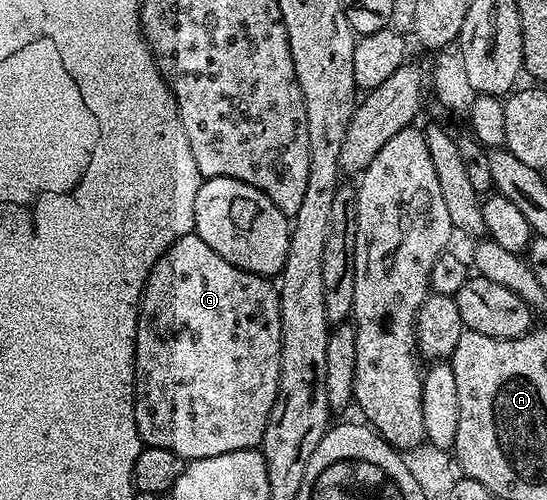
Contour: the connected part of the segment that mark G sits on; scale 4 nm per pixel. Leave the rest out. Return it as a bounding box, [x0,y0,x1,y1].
[134,232,282,462]

